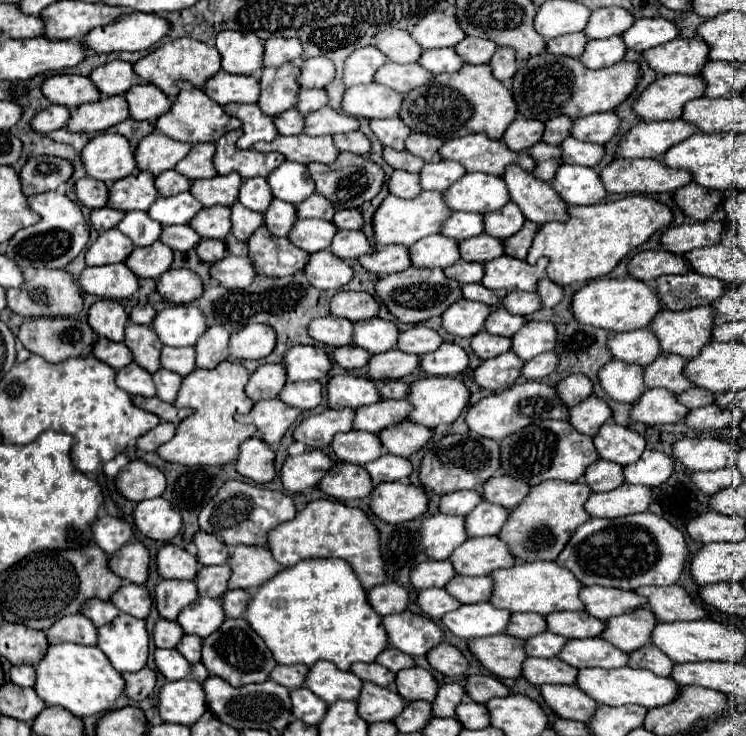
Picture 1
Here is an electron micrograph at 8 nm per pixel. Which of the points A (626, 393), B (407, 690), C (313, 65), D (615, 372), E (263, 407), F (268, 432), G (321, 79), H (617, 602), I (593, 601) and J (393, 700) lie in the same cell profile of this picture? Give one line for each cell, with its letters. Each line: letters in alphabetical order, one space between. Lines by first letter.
A D
B
C G
E F
H I
J

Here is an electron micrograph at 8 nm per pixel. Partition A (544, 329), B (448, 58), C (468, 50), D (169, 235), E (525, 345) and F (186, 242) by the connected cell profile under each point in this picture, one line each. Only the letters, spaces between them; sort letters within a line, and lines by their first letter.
A E
B
C
D F

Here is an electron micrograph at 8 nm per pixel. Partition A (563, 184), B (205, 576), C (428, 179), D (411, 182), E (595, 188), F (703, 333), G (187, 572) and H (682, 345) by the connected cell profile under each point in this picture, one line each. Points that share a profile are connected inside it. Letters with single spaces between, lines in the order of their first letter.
A E
B
C
D
F H
G

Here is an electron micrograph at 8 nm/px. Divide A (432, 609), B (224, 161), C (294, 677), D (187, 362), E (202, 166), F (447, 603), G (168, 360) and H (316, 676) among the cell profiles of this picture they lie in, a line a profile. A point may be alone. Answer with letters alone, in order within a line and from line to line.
A F
B
C
D G
E
H

